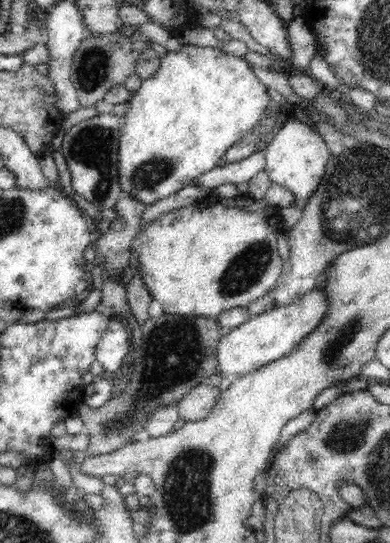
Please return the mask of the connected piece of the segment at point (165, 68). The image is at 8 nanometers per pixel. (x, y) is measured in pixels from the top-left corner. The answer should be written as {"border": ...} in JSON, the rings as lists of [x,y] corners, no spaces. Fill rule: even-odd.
{"border":[[[184,45],[182,51],[168,51],[162,59],[161,69],[151,79],[142,81],[141,87],[127,103],[118,149],[121,197],[134,197],[147,206],[167,195],[175,195],[183,187],[189,186],[197,175],[219,166],[221,155],[253,131],[271,102],[266,85],[255,77],[245,57],[241,59],[227,55],[215,47]]]}

